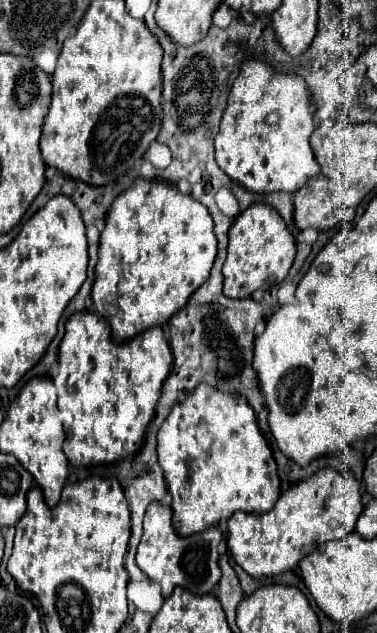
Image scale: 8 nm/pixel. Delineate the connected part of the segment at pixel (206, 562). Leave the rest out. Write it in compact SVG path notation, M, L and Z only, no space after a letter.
M154 501L146 509L144 535L138 545L136 565L148 575L150 581L162 587L164 597L170 597L174 587L184 587L196 595L212 593L220 579L220 567L218 567L220 541L222 541L222 533L218 531L218 527L208 527L188 537L176 535L172 531L172 509Z

